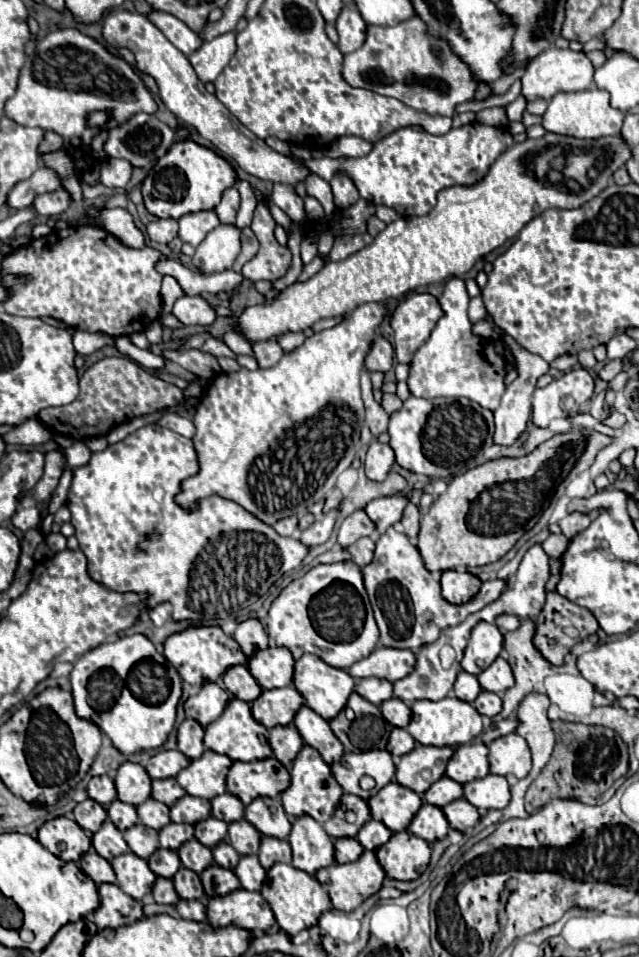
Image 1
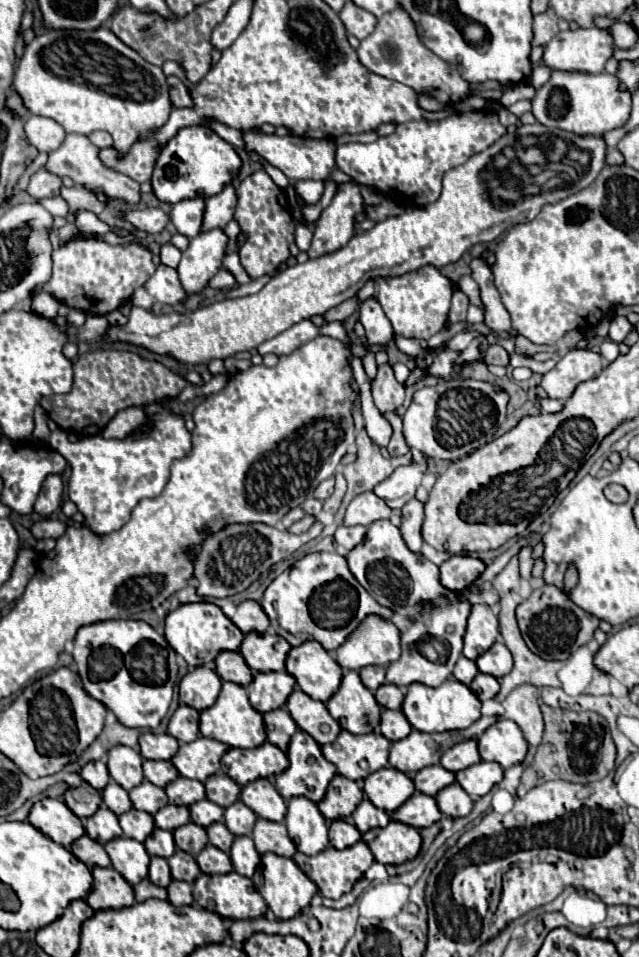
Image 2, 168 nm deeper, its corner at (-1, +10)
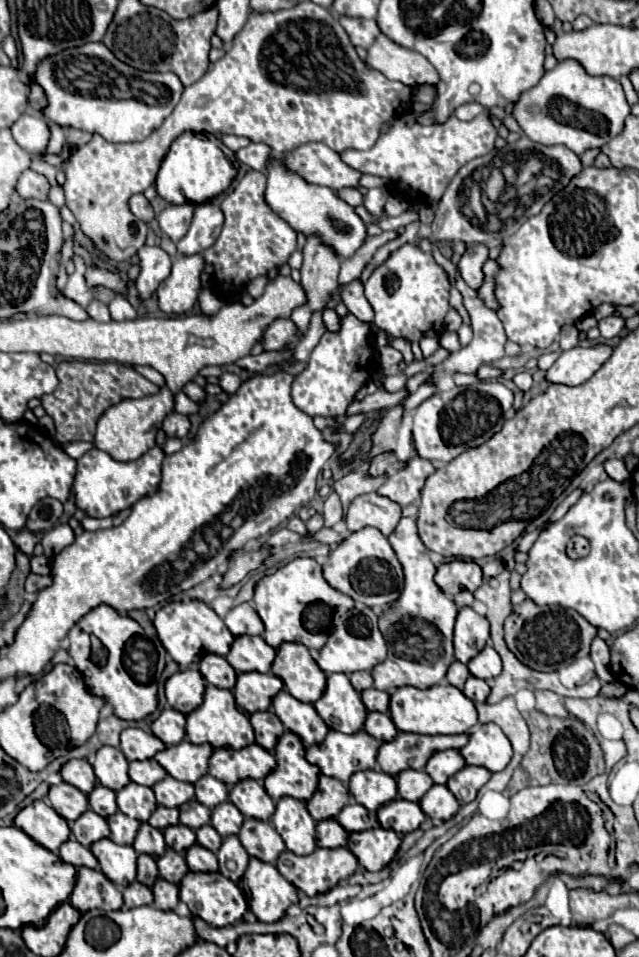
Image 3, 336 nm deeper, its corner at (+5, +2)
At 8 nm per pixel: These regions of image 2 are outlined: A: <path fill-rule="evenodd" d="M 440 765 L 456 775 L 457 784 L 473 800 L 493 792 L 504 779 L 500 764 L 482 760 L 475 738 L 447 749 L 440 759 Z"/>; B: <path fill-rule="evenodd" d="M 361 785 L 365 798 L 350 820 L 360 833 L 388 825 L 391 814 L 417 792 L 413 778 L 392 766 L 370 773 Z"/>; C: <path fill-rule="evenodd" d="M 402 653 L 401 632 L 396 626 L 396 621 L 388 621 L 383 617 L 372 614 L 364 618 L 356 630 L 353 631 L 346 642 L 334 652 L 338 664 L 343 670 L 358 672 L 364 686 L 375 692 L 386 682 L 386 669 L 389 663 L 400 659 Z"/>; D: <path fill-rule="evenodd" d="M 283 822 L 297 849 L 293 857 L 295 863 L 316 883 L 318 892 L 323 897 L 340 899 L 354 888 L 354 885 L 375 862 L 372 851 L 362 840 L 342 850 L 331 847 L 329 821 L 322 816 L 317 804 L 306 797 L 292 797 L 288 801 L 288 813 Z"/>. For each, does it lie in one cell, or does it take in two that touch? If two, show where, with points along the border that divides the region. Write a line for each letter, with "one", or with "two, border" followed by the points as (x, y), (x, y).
A: two, border (483, 760), (462, 768), (456, 774)
B: two, border (365, 798), (378, 807), (390, 814)
C: two, border (384, 667), (381, 665), (367, 665), (362, 666), (356, 671)
D: two, border (330, 846), (311, 855), (297, 852)

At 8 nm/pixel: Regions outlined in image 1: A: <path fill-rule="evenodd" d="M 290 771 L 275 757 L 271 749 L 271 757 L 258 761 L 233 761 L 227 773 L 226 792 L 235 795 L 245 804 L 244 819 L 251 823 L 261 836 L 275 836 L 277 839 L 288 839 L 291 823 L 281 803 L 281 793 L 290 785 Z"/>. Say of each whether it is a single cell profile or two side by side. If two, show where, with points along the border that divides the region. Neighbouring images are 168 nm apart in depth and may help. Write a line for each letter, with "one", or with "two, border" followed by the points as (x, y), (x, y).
A: two, border (279, 796), (256, 796), (245, 805)

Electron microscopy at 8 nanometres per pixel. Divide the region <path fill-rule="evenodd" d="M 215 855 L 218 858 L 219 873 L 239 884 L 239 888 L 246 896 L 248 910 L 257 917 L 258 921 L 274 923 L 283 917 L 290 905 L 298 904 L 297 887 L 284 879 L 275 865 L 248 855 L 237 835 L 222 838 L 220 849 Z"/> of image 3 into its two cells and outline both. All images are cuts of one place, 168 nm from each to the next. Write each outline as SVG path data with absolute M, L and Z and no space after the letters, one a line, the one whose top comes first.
M237 835L222 838L220 849L215 853L218 858L219 873L231 881L239 882L248 867L250 856L243 848Z
M250 856L239 888L248 902L248 910L258 921L274 923L292 904L298 904L297 887L282 877L275 865Z

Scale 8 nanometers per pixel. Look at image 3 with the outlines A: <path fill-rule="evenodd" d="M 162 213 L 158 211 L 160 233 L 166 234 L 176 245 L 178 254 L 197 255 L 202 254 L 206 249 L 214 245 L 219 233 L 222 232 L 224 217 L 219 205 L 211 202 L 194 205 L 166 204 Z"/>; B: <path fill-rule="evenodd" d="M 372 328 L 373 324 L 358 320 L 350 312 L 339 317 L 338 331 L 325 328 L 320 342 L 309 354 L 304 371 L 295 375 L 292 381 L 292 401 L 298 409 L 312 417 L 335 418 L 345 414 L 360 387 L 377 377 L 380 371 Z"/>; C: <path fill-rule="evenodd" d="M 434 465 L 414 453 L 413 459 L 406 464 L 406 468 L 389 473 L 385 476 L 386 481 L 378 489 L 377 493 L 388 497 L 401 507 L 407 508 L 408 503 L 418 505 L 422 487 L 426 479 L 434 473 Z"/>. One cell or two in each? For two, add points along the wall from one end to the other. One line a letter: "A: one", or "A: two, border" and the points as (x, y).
A: two, border (194, 205), (189, 226), (175, 244)
B: one
C: one

